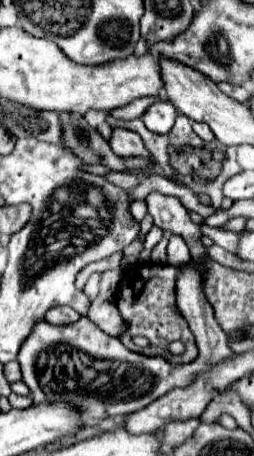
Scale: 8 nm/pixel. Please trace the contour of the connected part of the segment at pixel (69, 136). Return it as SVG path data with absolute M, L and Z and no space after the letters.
M71 117L69 121L61 121L61 141L63 145L79 157L85 165L105 165L111 171L143 171L153 175L153 163L143 157L117 157L109 143L99 135L97 129L89 127L83 117Z

